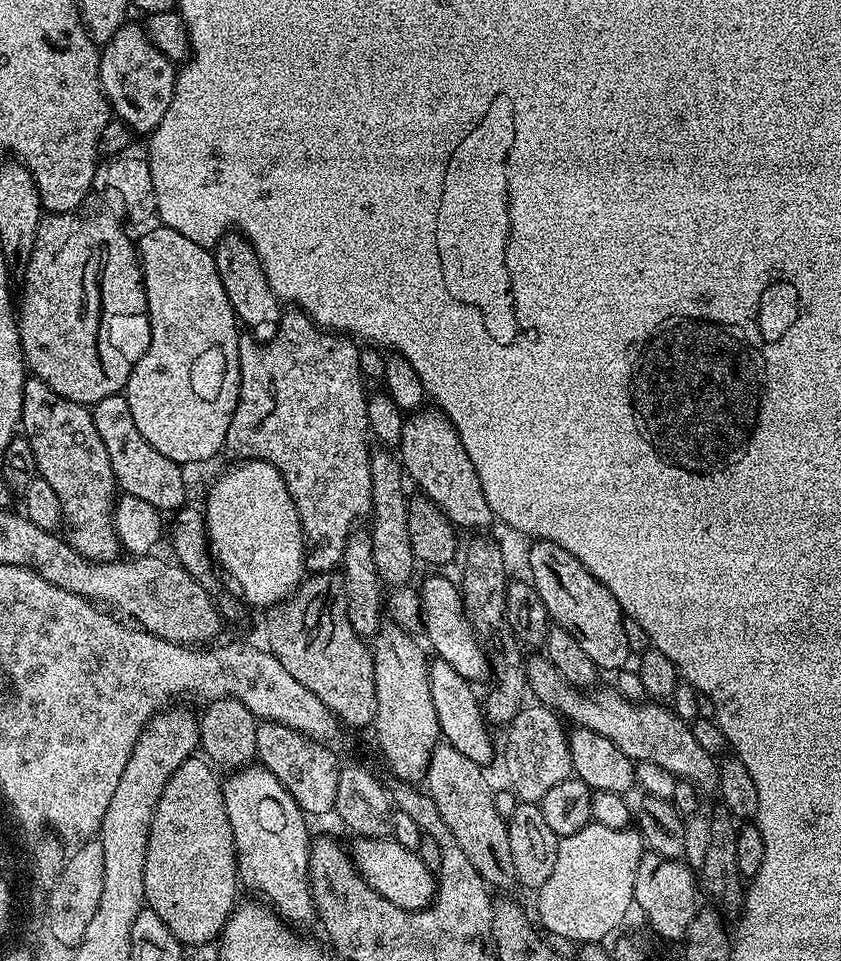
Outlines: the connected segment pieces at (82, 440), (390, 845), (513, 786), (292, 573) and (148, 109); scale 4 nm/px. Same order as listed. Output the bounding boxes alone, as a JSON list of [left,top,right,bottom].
[[20,375,121,560],[350,836,438,912],[504,702,573,804],[202,460,306,610],[100,22,177,134]]

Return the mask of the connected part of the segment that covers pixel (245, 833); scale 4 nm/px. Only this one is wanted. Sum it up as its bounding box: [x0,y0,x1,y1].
[223,762,316,926]

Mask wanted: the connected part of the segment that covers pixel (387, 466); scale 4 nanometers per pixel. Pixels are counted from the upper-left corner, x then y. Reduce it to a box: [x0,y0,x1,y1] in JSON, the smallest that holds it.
[370,451,414,586]

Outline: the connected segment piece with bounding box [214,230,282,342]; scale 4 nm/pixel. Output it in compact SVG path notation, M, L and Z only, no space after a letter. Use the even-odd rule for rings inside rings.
M225 231L222 239L214 245L214 255L218 266L218 278L222 278L222 286L226 290L226 298L230 298L230 306L234 310L237 321L244 324L253 340L267 342L280 329L282 315L281 301L277 300L274 290L270 290L270 282L262 270L262 262L258 262L258 254L247 238L239 231Z

